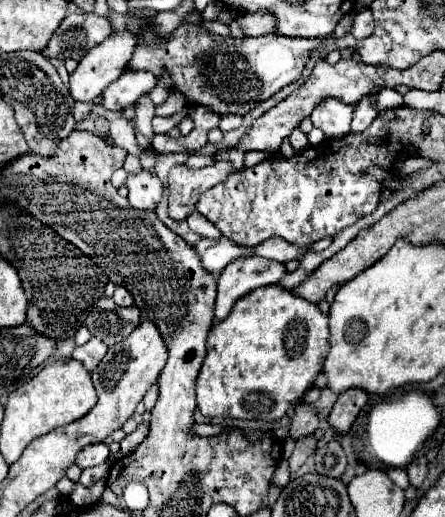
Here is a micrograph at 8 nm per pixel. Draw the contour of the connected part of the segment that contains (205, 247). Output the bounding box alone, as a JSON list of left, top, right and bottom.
[194,236,252,274]

